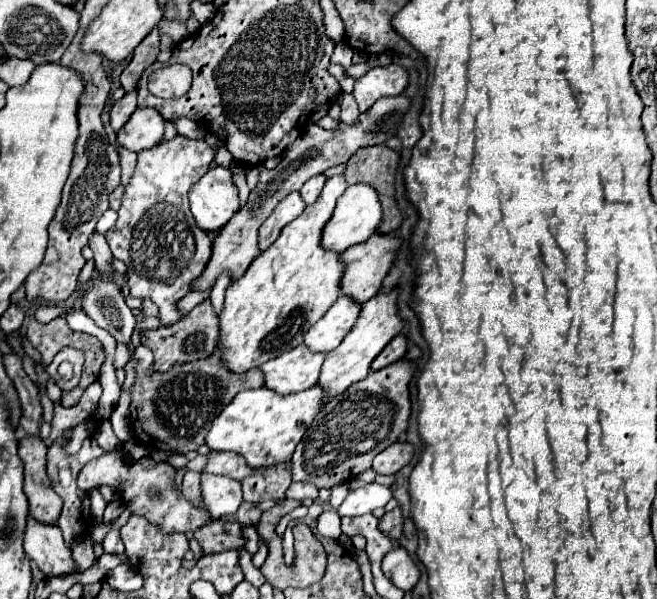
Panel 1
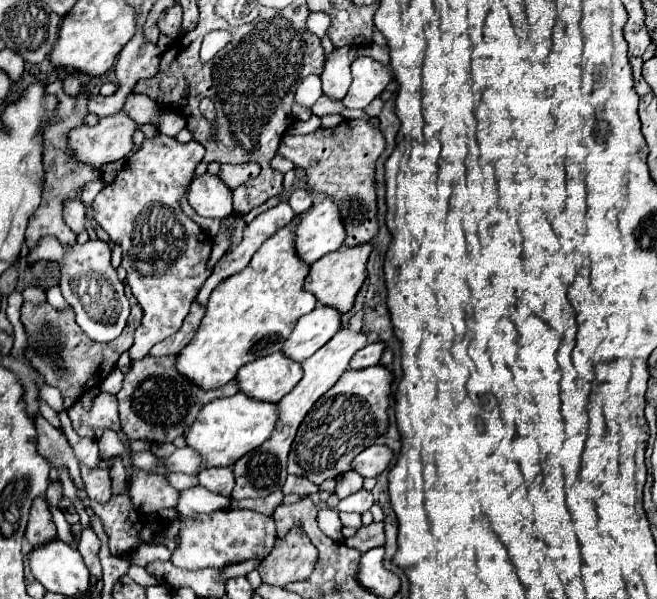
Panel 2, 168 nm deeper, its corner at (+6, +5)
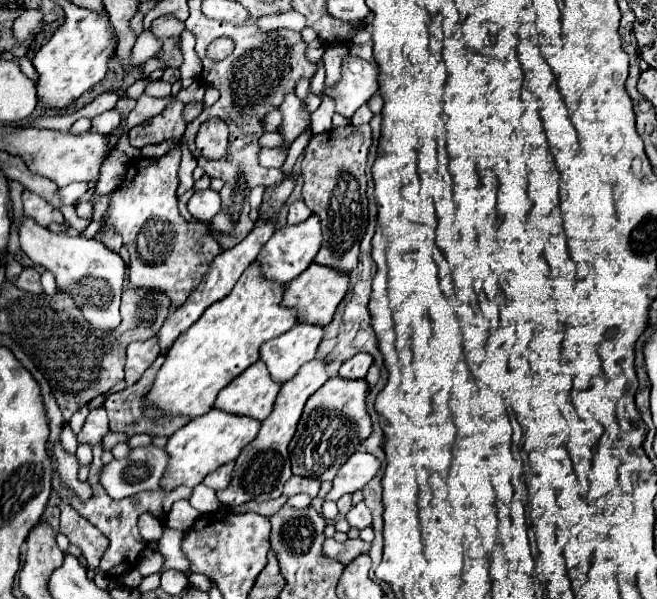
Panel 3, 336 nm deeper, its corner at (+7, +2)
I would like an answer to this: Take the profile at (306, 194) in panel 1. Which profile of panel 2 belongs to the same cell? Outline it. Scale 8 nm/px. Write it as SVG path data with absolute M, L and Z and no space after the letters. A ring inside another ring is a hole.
M297 188L297 190L293 190L293 194L291 194L291 198L289 198L289 204L291 204L291 208L295 210L295 214L301 214L301 212L309 210L309 208L313 206L313 202L311 202L311 192L309 192L307 188Z

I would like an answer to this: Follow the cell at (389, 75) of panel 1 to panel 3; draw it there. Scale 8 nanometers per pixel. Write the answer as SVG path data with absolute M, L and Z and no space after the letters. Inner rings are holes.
M346 55L342 61L340 81L332 89L326 89L326 95L334 99L336 113L350 119L354 111L364 105L376 91L376 65L360 57Z

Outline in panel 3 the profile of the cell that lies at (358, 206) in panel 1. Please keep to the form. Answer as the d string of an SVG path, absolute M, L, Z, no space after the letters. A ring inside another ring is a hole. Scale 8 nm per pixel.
M310 215L304 223L300 225L286 225L274 233L274 237L260 249L258 253L258 263L262 277L276 277L276 283L288 285L294 277L298 277L304 269L310 267L314 255L318 253L322 243L322 229L320 229L320 219L316 215Z

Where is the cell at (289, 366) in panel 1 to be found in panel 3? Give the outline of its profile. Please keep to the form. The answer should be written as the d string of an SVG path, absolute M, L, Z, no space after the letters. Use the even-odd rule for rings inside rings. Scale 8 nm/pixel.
M262 361L250 365L232 385L226 385L216 399L216 409L246 415L258 421L264 421L274 407L280 385L270 379L270 373Z

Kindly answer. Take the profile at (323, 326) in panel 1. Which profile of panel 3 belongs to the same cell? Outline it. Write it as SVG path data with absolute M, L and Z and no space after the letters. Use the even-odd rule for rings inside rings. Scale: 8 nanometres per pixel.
M298 323L288 333L264 343L260 347L260 361L266 363L272 381L286 383L304 363L312 361L322 335L322 327Z

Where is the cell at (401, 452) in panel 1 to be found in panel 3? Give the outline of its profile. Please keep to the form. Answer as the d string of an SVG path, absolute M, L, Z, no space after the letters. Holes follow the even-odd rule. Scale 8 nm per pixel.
M356 451L336 473L332 481L332 489L325 496L325 500L338 501L346 493L354 493L362 489L380 469L380 461L366 453L366 451Z

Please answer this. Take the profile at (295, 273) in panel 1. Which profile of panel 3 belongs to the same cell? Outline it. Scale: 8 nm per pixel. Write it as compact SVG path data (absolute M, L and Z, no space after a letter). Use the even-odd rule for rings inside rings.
M254 261L238 279L232 293L208 307L200 321L168 349L146 397L148 417L182 415L192 421L208 413L214 407L218 391L260 359L260 345L296 325L296 311L280 307L282 293L282 285L262 279L260 265Z

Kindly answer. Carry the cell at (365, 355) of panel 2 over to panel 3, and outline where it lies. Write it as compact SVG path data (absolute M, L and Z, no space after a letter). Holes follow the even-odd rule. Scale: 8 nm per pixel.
M358 353L356 357L350 357L340 367L342 379L364 379L368 373L368 367L372 365L372 357L368 353Z

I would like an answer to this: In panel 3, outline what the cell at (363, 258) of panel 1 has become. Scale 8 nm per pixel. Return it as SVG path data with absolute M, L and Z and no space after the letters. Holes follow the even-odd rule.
M312 263L304 273L300 273L290 285L284 287L284 301L280 305L296 309L298 323L308 323L308 325L314 323L314 325L324 327L332 321L336 307L340 305L340 301L344 299L344 295L348 291L348 279L350 277L344 273L338 273L330 267Z

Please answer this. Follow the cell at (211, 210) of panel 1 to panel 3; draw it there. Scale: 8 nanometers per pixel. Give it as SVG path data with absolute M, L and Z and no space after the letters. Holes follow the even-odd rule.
M212 189L196 191L188 201L188 211L198 221L210 221L220 211L220 195Z

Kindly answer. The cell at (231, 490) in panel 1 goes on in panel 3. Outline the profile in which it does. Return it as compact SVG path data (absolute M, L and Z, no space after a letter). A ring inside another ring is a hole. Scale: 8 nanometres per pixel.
M230 461L228 465L224 465L224 467L220 467L220 469L212 471L212 473L208 473L208 477L204 479L204 485L212 487L214 491L228 487L228 483L230 483L230 475L232 475L232 469L234 469L234 461Z

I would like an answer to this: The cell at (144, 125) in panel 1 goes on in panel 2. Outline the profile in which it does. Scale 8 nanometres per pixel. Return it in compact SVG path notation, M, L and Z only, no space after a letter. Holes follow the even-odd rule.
M123 110L115 116L101 118L97 126L71 130L69 148L85 164L101 168L103 164L125 158L133 150L133 134L139 124Z

